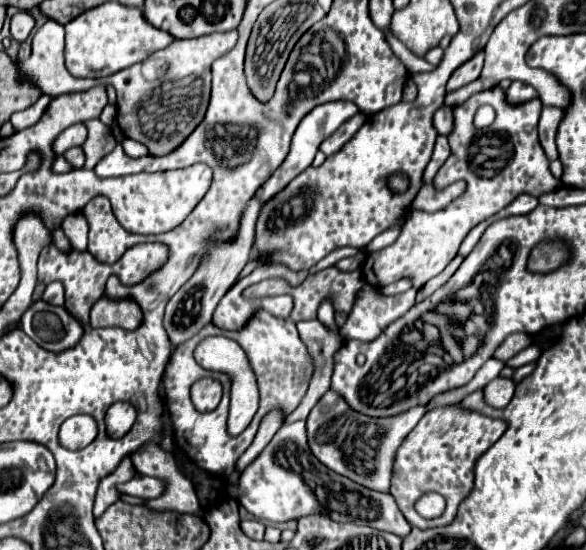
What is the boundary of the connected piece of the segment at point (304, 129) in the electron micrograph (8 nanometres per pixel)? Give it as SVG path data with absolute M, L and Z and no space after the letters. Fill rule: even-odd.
M343 100L327 102L327 104L321 104L321 106L313 108L313 110L301 120L301 124L299 124L299 128L297 128L297 132L295 132L295 136L293 136L291 150L289 150L287 158L283 160L283 164L275 170L275 174L273 174L273 176L263 184L263 188L259 190L259 200L263 200L263 204L265 204L267 200L271 200L271 196L279 194L279 192L291 182L291 178L299 176L305 168L309 168L311 162L313 162L313 158L315 158L315 154L317 154L317 150L319 150L319 146L321 146L321 142L323 142L325 138L329 138L345 120L349 120L349 118L355 116L357 112L359 112L359 108L357 108L355 104L343 102Z

